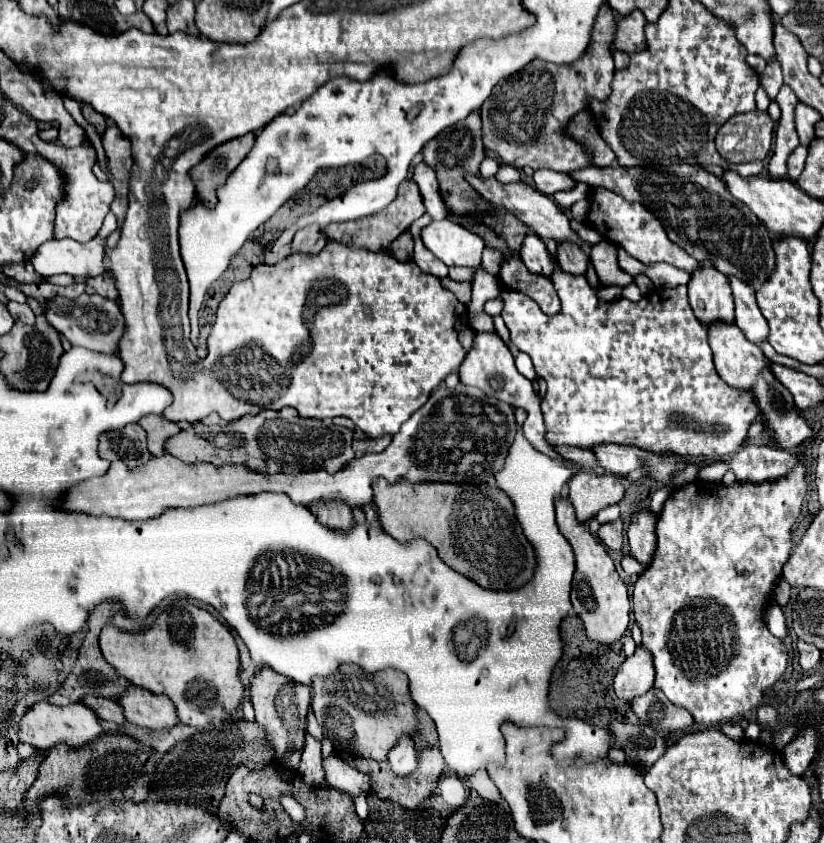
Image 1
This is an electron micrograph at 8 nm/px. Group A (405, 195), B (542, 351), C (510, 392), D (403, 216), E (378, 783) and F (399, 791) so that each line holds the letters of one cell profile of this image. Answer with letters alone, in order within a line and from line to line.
A D
B
C
E F

